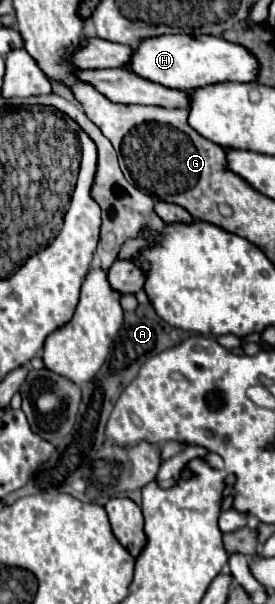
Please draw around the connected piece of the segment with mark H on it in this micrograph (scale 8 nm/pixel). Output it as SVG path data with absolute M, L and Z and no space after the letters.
M158 35L158 37L142 39L134 47L126 67L142 79L178 91L192 91L196 87L224 83L224 81L250 83L252 71L256 71L256 63L252 63L252 55L248 55L244 47L236 47L234 43L228 43L222 37L214 37L214 35L198 35L198 37Z

